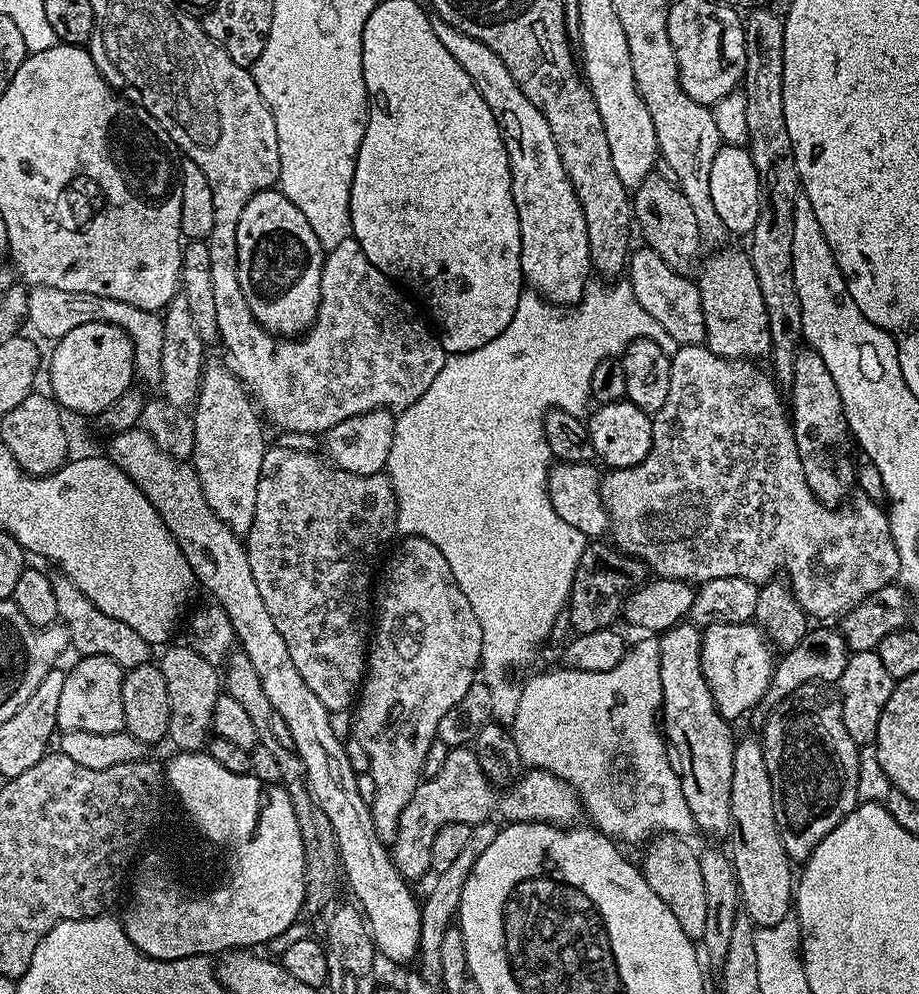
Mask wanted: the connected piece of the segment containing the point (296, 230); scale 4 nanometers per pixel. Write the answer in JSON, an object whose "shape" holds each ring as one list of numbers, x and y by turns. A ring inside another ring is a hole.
{"shape":[[279,190,255,192,241,207,240,217,238,218,238,230,234,234,236,277,242,286,242,294,246,298,246,306,250,306,250,314,254,314,256,321,258,321,267,332,272,333,273,336,296,338,311,328,312,323,316,320,318,310,320,309,320,291,322,290,322,270,324,269,325,255,326,249,318,242,314,230,310,230,310,222,306,222,306,214,302,214,302,210,298,210,298,206,294,206,294,202,290,202,285,198,283,192]]}

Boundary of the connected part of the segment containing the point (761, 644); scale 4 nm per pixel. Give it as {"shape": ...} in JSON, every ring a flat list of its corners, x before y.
{"shape":[[752,622,710,626,703,629,700,641,702,674,710,686,716,709,724,720,735,722,743,712,750,711,759,700,763,701,768,695,774,669,770,641,764,631]]}

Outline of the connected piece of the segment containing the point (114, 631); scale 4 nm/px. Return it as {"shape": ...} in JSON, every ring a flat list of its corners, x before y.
{"shape":[[60,574,57,577,52,580,52,589,54,590,54,599,58,602,58,620,68,631,71,647,77,648,80,656,105,656,118,662,120,667,125,670,139,664,149,663,150,646,146,642,146,638,142,638,142,634,138,634,138,630,130,630,130,626,126,626,126,622,118,622,118,618,110,618,104,614,98,606,94,606,94,602,90,602,90,598,86,598,86,594,82,594,82,590,78,590,78,586,74,586,74,582,67,576]]}

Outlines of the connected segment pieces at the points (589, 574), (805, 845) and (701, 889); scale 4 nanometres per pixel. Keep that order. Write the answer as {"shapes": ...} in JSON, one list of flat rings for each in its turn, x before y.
{"shapes":[[[604,542,589,543,572,579,572,589,568,595,566,617,572,623,572,632,590,634,599,628,607,628,612,619,621,615,624,599,649,579,650,573,643,563,624,555,615,547]],[[829,685,802,686,771,711,762,743,774,790,774,818,789,860,803,862,856,809,860,749,846,731,840,697]],[[660,834,649,839,648,853,644,856,642,871,650,890,670,906,670,914,678,918,678,926,694,942,703,938,706,923,706,885,702,882,702,871,699,865,700,857,688,845,687,839,671,834]]]}

